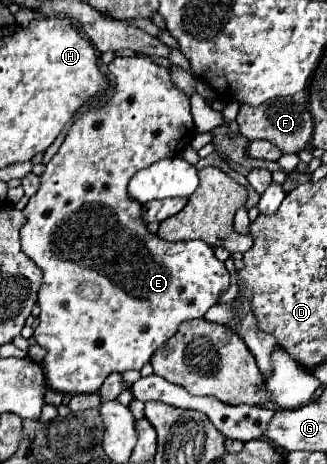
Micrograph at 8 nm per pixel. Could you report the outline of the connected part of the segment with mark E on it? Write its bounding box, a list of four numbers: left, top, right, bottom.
[20,56,230,394]

